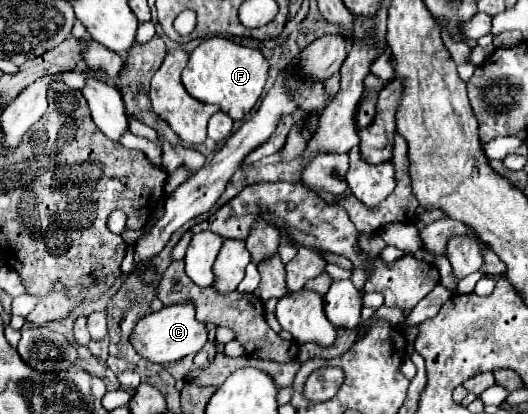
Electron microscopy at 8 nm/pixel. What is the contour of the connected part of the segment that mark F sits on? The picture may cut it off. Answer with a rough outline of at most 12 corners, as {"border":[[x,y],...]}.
{"border":[[200,43],[182,83],[232,119],[256,105],[268,77],[258,49]]}

